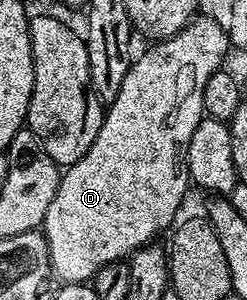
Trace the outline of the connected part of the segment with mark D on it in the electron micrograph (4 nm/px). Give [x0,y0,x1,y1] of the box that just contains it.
[41,16,231,283]

